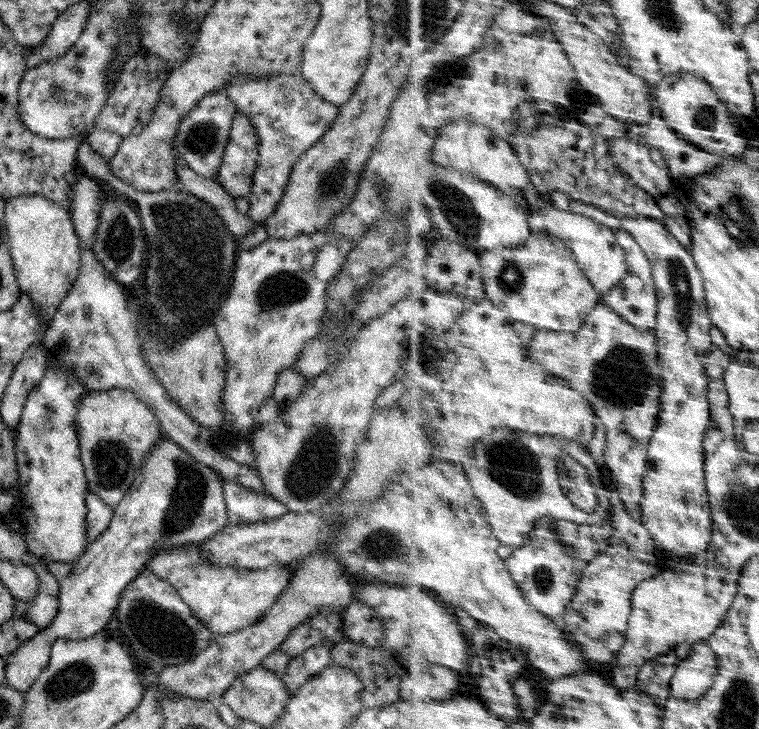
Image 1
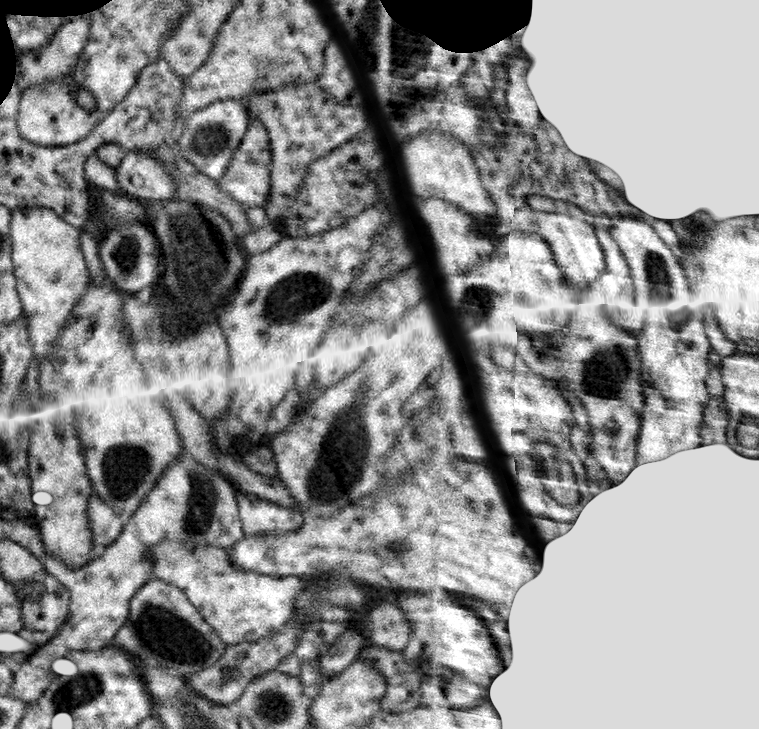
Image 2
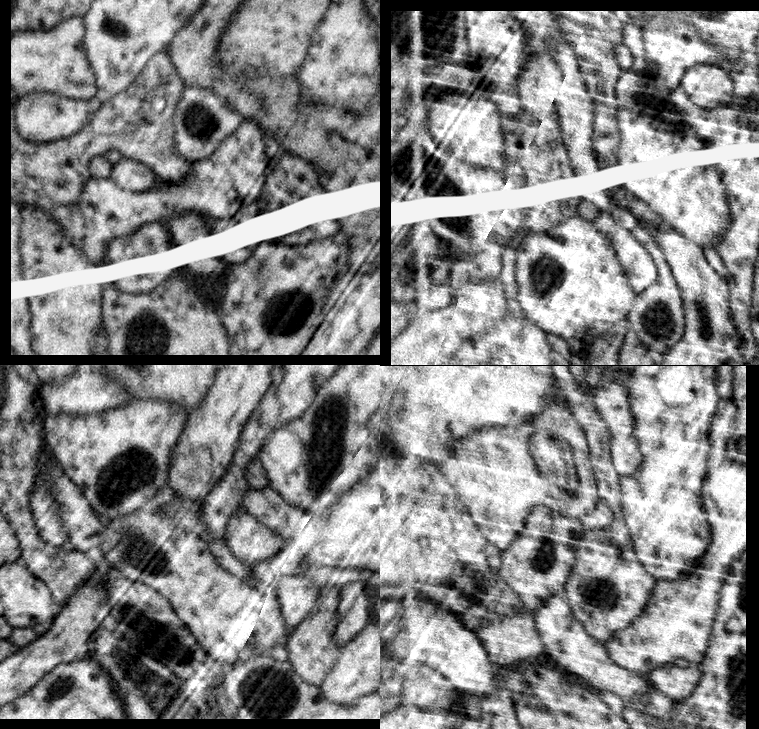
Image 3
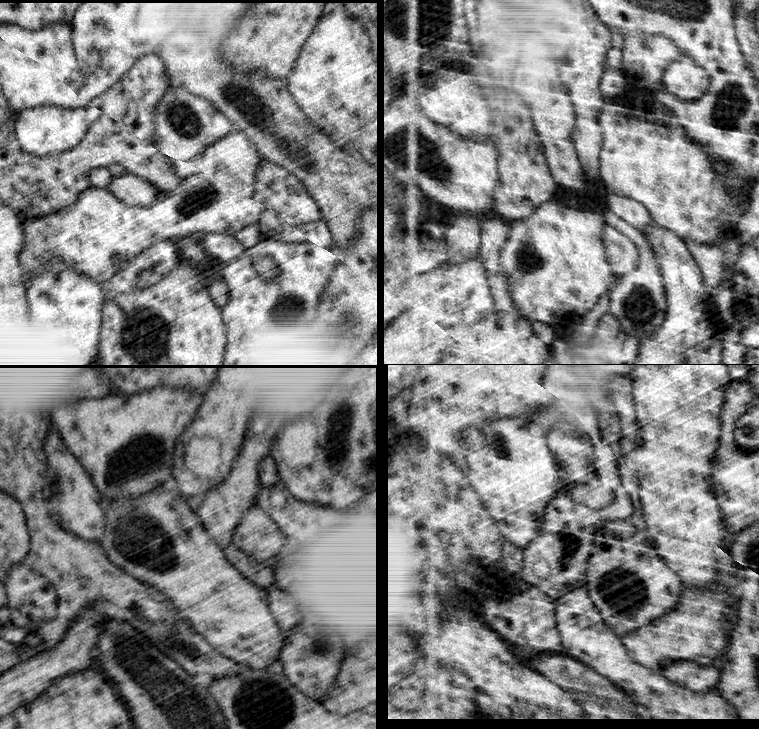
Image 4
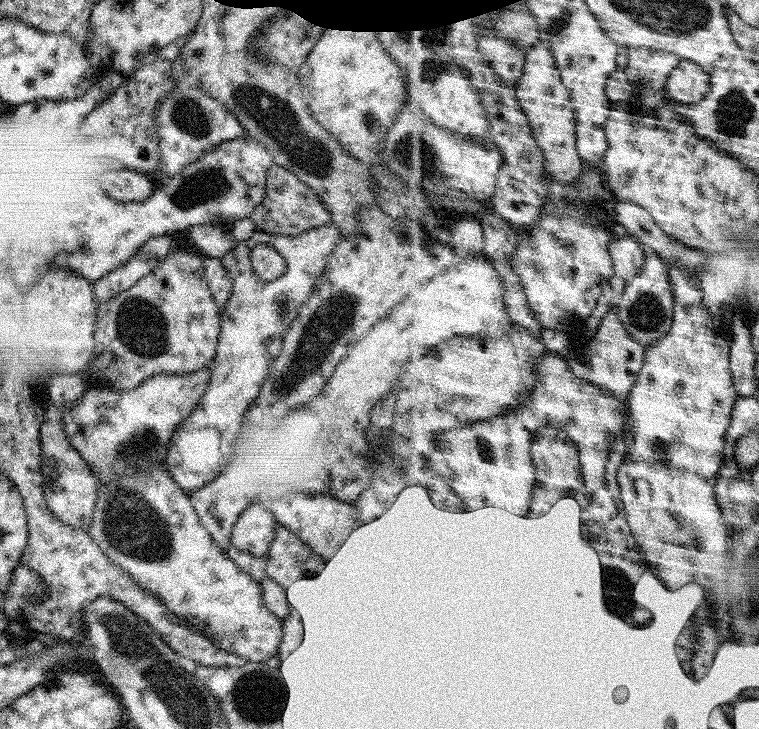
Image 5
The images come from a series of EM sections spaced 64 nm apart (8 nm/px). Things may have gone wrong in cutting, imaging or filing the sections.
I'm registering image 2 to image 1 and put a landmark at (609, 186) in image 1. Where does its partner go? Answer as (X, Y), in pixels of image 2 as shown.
(586, 183)

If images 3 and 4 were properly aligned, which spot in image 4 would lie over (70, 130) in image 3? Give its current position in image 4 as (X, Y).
(71, 139)

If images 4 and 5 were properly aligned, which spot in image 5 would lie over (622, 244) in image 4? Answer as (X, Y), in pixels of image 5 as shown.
(625, 250)

